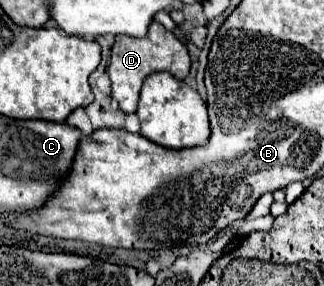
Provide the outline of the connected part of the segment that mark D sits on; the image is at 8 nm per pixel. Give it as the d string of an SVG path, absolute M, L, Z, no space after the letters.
M157 21L149 25L149 33L143 39L119 35L115 37L115 45L111 49L111 63L107 67L107 73L111 77L111 87L113 87L113 99L119 103L121 111L135 113L139 91L147 75L155 71L167 71L177 79L185 79L189 75L189 67L191 67L191 59L189 59L187 45L181 43L171 31L167 31Z

